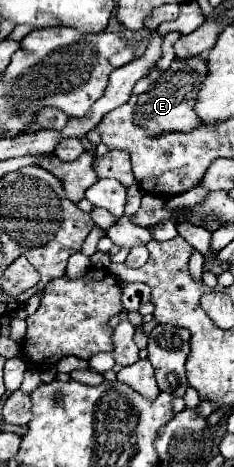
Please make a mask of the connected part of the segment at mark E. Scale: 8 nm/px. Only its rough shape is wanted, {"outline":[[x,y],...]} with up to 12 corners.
{"outline":[[202,57],[174,59],[138,95],[136,123],[148,135],[200,125]]}

